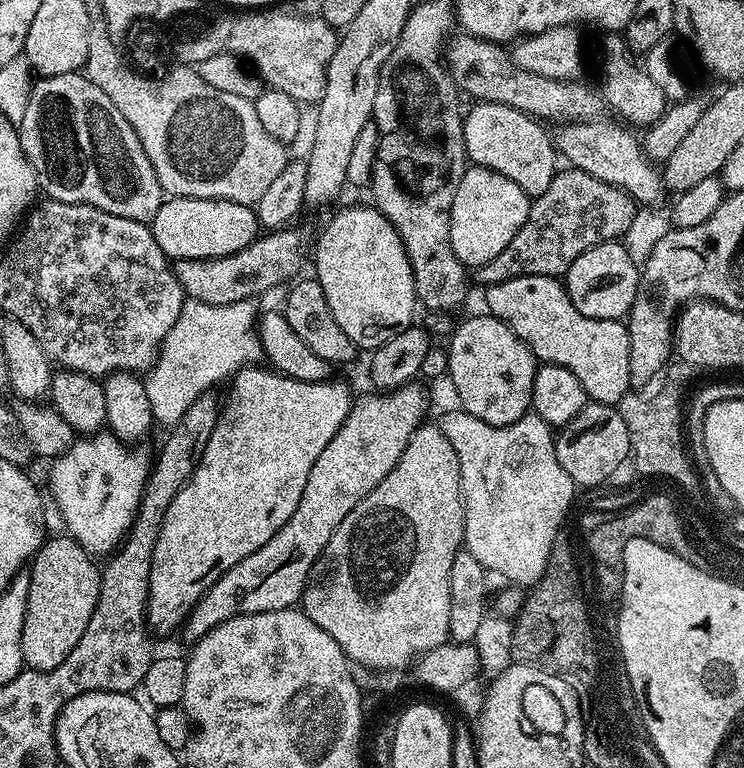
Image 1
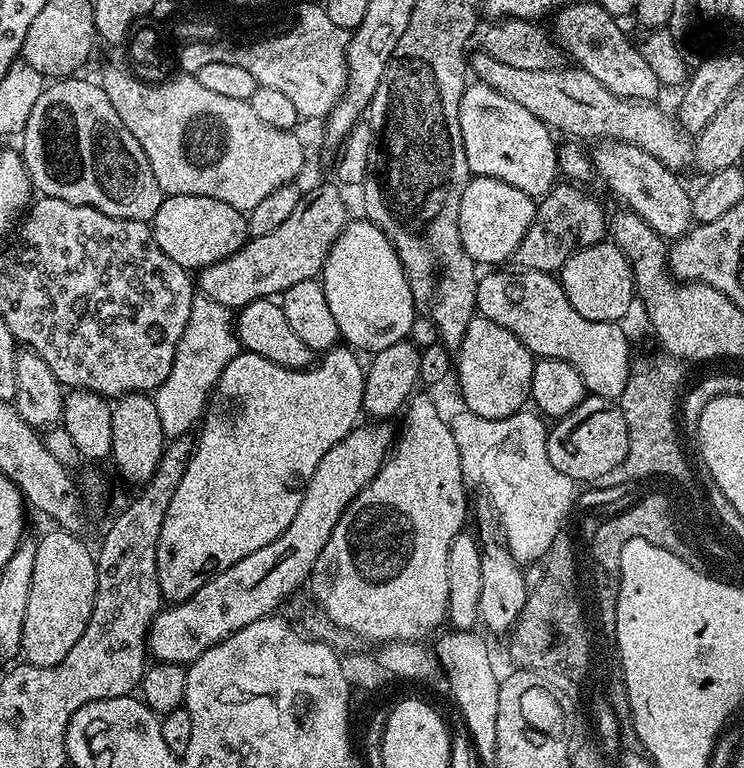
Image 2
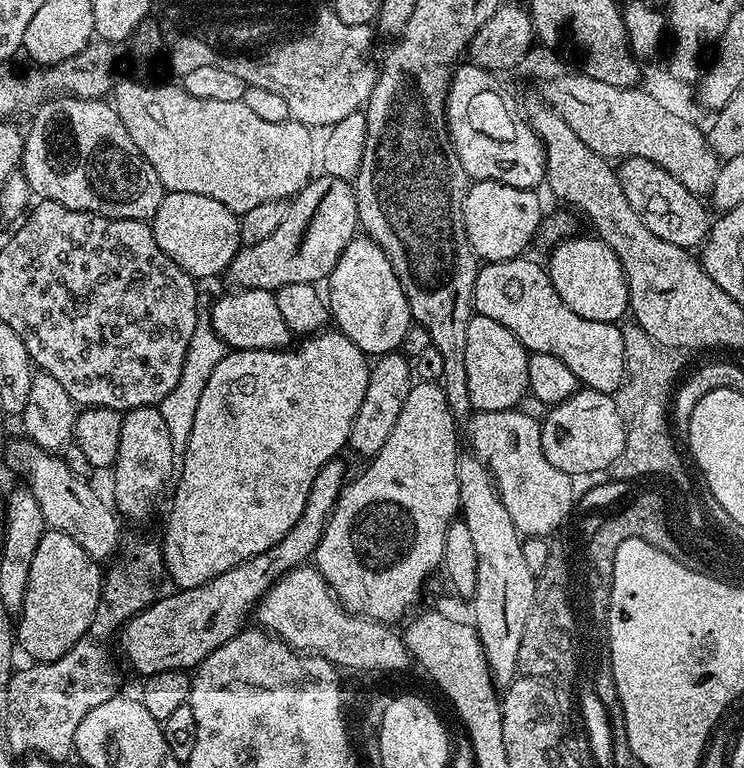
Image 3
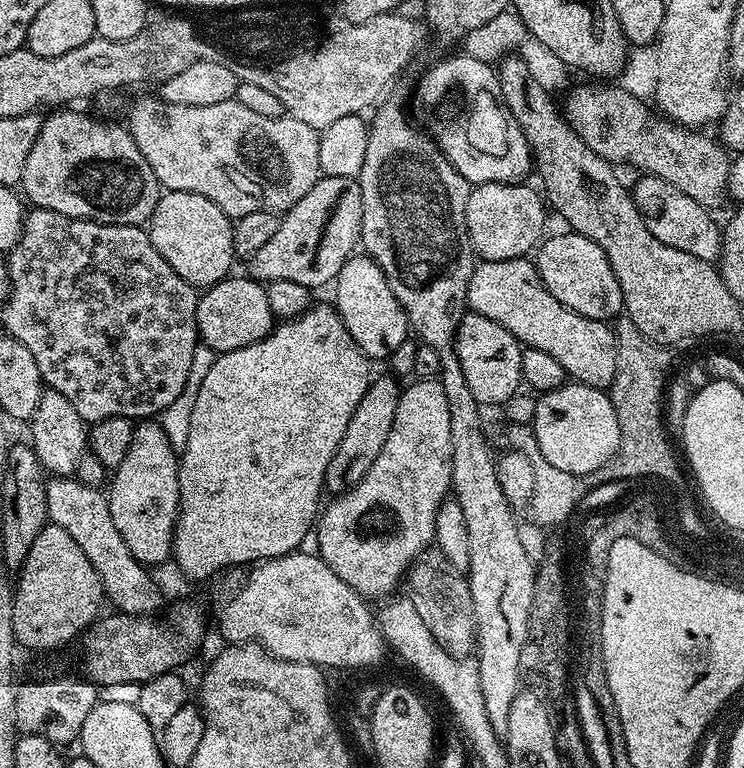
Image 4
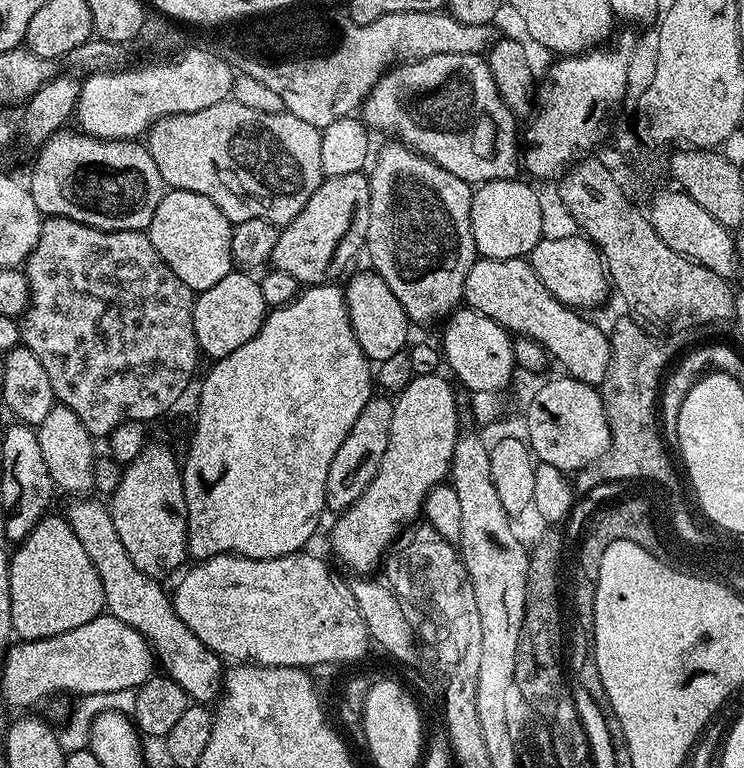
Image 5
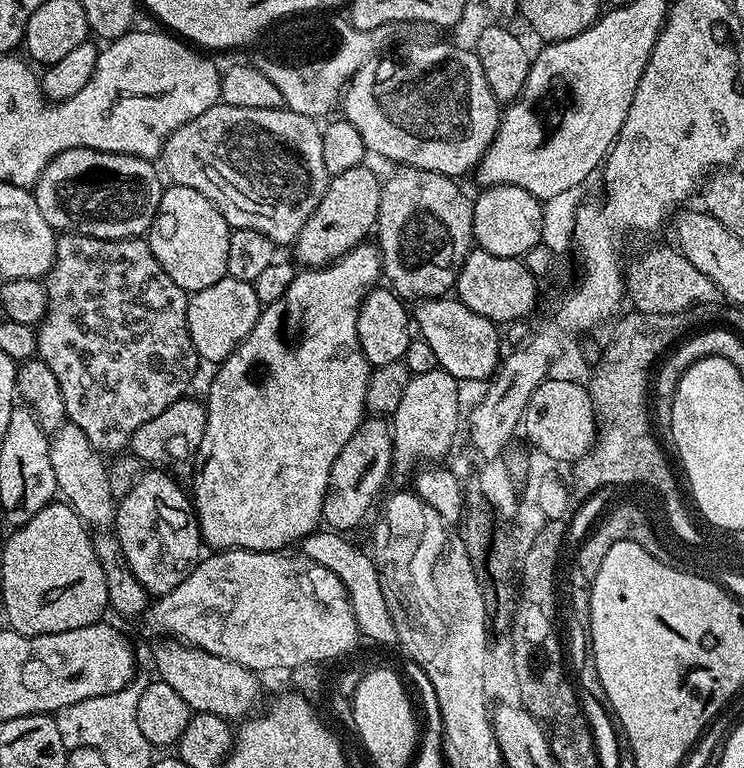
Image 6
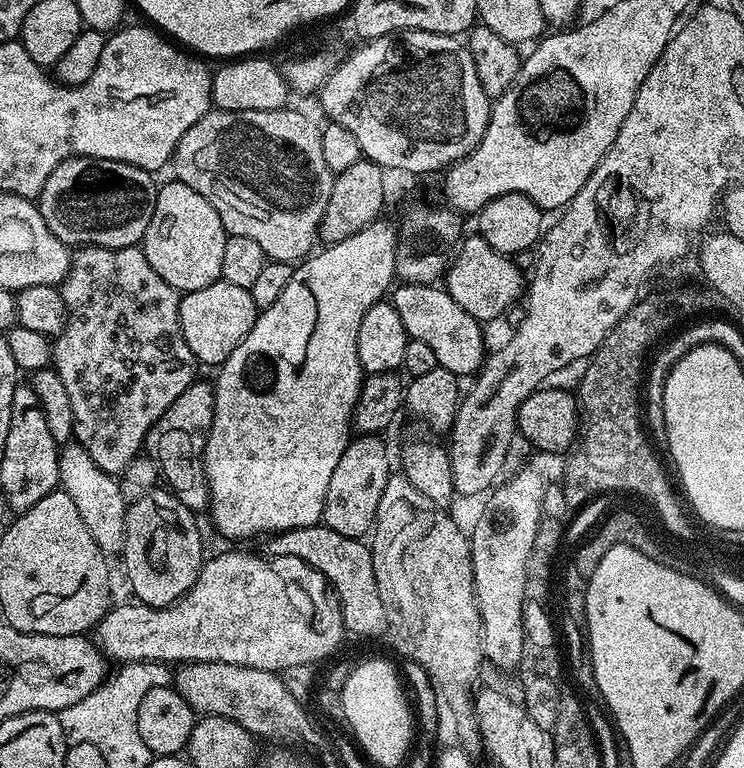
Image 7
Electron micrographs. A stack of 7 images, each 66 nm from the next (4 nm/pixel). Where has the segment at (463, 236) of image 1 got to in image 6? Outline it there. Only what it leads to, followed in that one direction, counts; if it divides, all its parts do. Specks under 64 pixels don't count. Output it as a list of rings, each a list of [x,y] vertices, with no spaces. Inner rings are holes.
[[[493,184],[481,192],[484,193],[472,200],[472,239],[479,251],[502,258],[523,258],[530,249],[541,243],[545,205],[538,197],[522,186],[509,184]]]

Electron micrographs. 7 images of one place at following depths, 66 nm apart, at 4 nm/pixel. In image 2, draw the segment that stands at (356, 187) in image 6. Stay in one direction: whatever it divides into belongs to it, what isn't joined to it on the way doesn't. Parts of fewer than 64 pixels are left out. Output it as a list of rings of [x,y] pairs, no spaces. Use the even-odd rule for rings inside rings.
[[[320,184],[309,192],[307,189],[298,206],[294,206],[294,214],[278,230],[251,237],[234,254],[209,268],[199,269],[199,291],[228,309],[239,310],[255,300],[279,297],[297,282],[317,279],[323,273],[328,251],[350,220],[348,208],[340,197],[341,189],[332,184]]]

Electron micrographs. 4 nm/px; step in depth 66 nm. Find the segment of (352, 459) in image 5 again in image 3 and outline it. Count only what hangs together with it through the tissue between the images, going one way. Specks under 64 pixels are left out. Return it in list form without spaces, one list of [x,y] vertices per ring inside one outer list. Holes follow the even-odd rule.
[[[403,351],[387,352],[384,356],[375,357],[374,363],[368,369],[366,395],[362,398],[362,406],[358,406],[358,414],[348,435],[347,447],[353,448],[363,458],[376,456],[378,450],[386,446],[386,438],[390,438],[390,430],[394,430],[398,414],[402,414],[406,394],[410,394],[413,383],[414,368]]]

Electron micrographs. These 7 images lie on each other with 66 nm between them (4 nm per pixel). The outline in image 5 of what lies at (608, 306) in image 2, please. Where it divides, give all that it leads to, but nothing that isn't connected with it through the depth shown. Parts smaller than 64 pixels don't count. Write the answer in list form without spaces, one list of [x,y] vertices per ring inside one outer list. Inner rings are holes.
[[[583,234],[576,236],[551,236],[545,235],[534,246],[530,254],[530,263],[534,274],[558,298],[558,302],[568,305],[577,310],[588,310],[584,308],[596,308],[604,304],[610,296],[610,281],[608,269],[604,266],[604,258],[600,255],[600,249]]]

